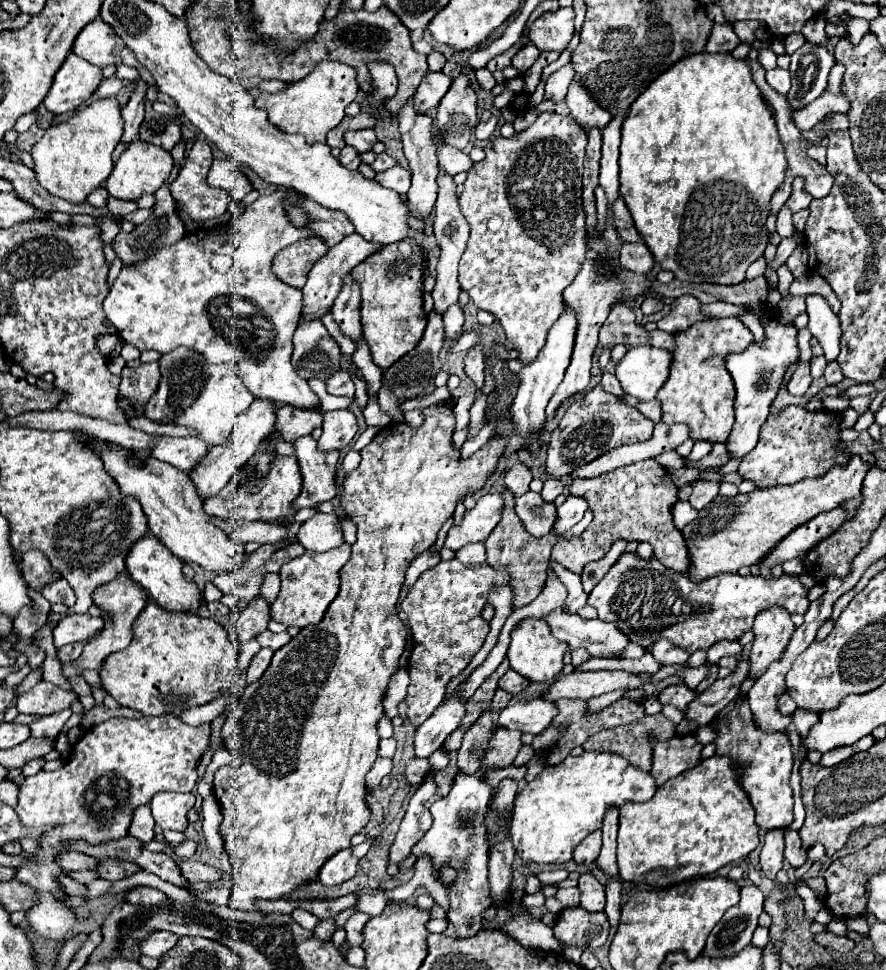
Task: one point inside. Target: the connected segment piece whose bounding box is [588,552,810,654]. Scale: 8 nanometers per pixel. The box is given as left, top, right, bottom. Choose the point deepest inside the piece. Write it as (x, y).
(647, 602)

